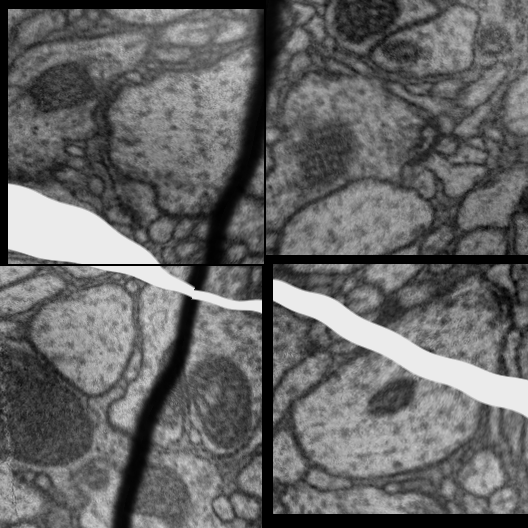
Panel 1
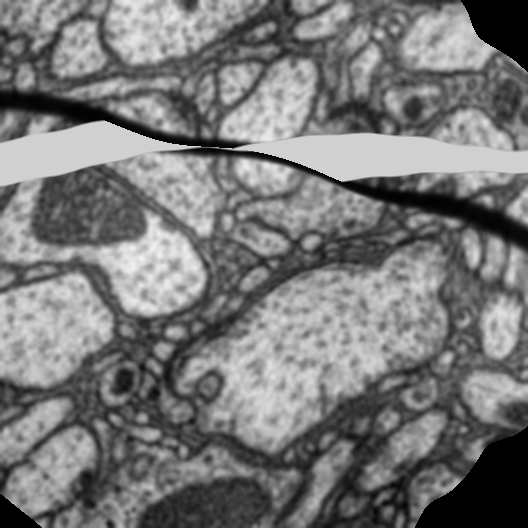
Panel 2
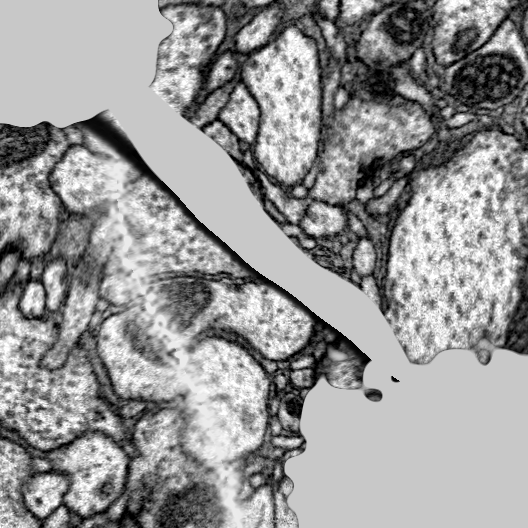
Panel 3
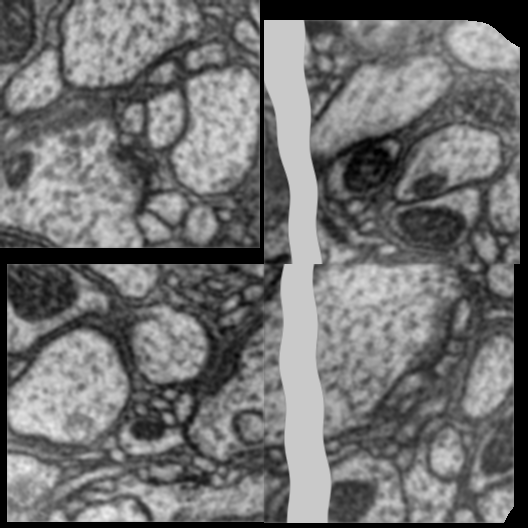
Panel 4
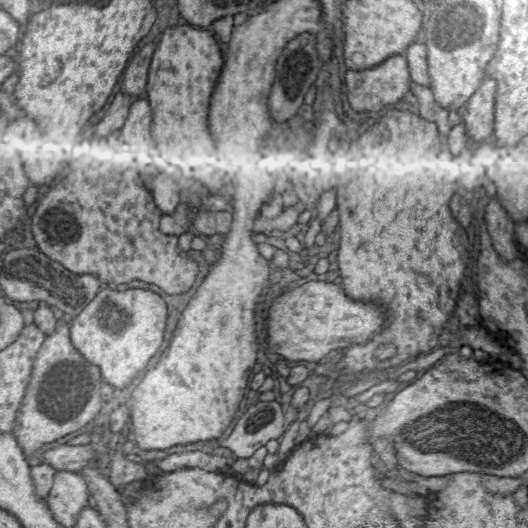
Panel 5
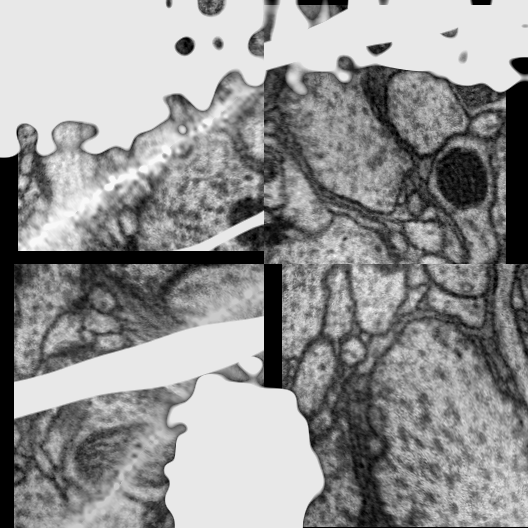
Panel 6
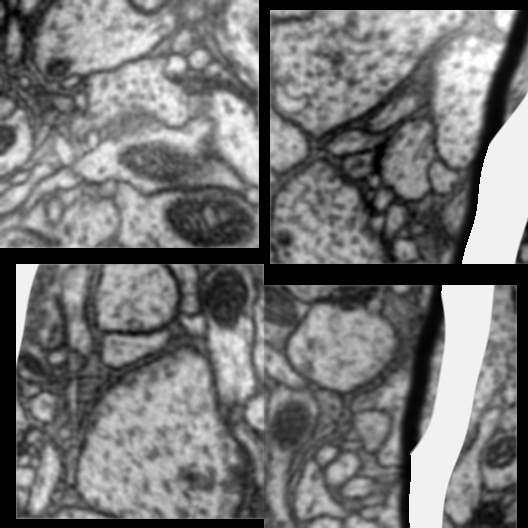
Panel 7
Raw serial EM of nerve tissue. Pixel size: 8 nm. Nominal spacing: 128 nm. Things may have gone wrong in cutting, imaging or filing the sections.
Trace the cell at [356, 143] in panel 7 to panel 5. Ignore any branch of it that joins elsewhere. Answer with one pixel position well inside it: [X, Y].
[119, 109]

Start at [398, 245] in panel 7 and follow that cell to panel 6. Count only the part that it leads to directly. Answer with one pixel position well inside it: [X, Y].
[127, 221]

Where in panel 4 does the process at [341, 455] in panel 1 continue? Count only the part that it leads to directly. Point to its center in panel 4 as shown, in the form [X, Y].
[119, 22]

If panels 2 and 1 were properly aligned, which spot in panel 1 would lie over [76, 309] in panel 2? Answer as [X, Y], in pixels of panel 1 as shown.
[119, 322]

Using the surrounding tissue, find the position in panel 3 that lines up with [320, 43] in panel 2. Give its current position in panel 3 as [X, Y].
[286, 26]

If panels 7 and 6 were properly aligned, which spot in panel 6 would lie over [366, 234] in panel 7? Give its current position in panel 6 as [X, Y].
[171, 219]

